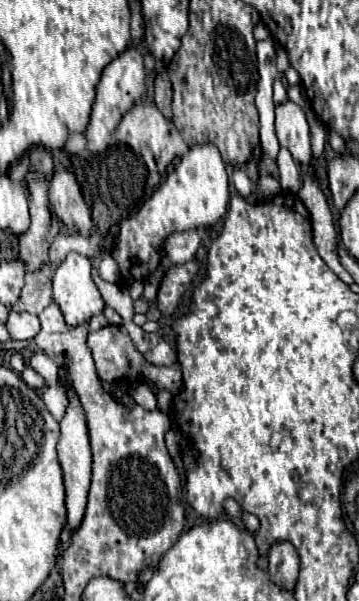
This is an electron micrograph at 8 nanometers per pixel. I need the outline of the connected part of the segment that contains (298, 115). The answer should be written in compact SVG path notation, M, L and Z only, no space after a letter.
M287 100L275 108L275 132L281 146L287 146L293 160L311 162L311 128L301 106Z

